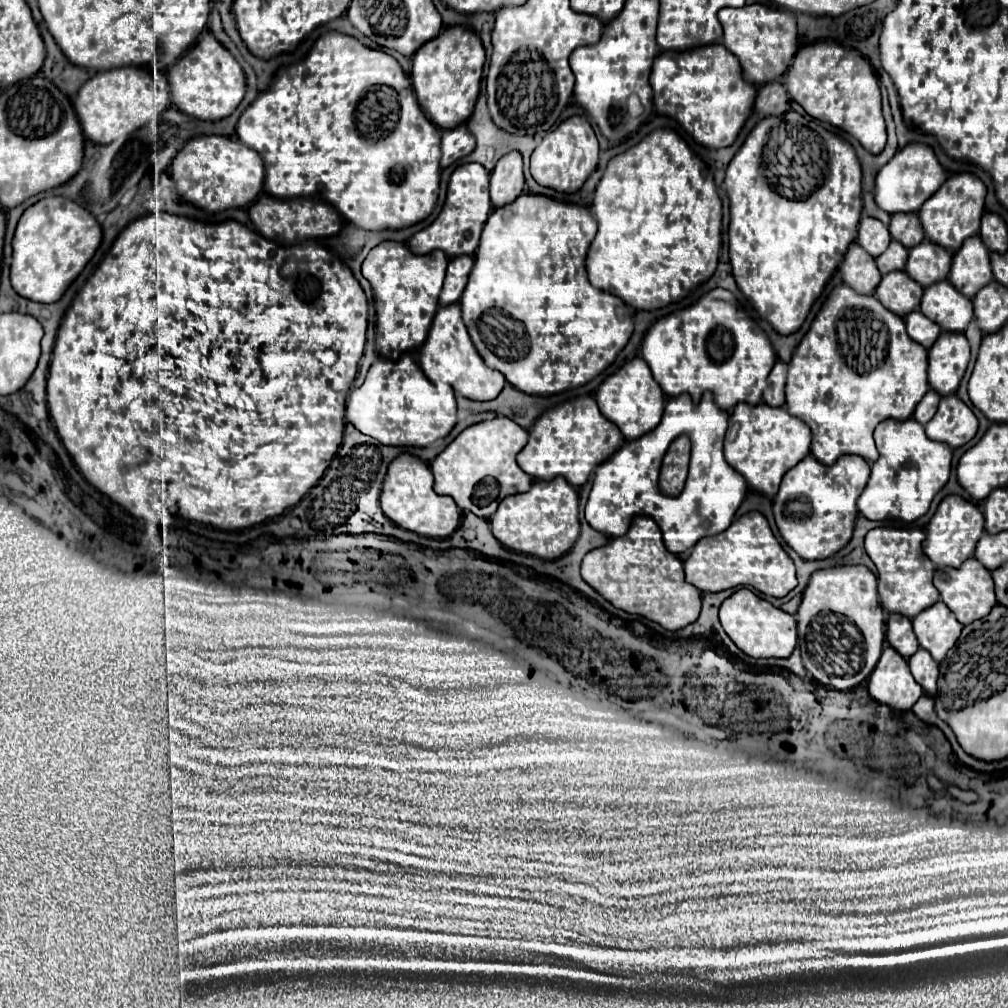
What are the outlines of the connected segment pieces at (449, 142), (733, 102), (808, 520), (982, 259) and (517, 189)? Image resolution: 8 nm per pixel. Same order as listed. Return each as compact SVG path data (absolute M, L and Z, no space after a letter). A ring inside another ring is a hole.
M465 124L453 128L453 130L443 130L443 140L441 140L441 168L451 166L459 158L471 154L475 148L475 138L467 130Z
M709 44L691 50L665 50L653 62L651 86L655 92L653 98L655 110L659 114L675 118L699 144L707 148L725 148L735 142L741 126L745 124L745 120L753 110L753 102L757 94L757 88L743 80L737 58L723 44Z
M811 454L791 468L773 502L775 524L783 540L803 558L821 560L839 552L853 534L857 498L869 480L871 468L861 456L841 456L833 466L817 462Z
M979 236L967 238L961 250L953 258L953 266L949 272L949 282L961 290L967 298L973 298L977 290L993 280L991 264L989 264L989 250L981 242Z
M519 152L499 158L491 170L491 202L495 208L511 204L523 192L523 160Z

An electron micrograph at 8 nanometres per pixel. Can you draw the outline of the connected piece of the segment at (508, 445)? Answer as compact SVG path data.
M497 416L493 420L485 420L485 422L479 422L479 424L473 424L469 428L465 428L433 462L431 462L431 472L435 476L435 492L437 494L445 494L445 496L451 496L455 500L455 504L461 508L461 510L469 510L473 512L475 516L481 516L481 518L491 518L499 506L499 502L505 498L505 496L511 496L511 494L519 494L519 492L527 492L533 484L533 478L529 474L525 474L517 462L515 462L515 456L517 452L521 452L521 448L525 446L527 442L527 430L523 430L519 424L515 424L513 420L505 418L505 416Z

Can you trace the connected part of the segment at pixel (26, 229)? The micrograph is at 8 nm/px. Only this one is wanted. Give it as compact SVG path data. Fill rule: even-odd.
M49 196L29 206L12 240L11 285L33 302L57 302L101 244L101 226L93 214L63 196Z

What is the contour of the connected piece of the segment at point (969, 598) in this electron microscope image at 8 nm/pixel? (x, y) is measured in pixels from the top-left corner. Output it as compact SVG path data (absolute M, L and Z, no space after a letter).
M969 558L959 568L937 568L933 578L935 588L941 594L941 600L949 606L949 610L957 616L961 624L971 624L973 620L979 620L991 612L991 608L997 604L995 592L993 592L993 578L991 572L977 560Z

